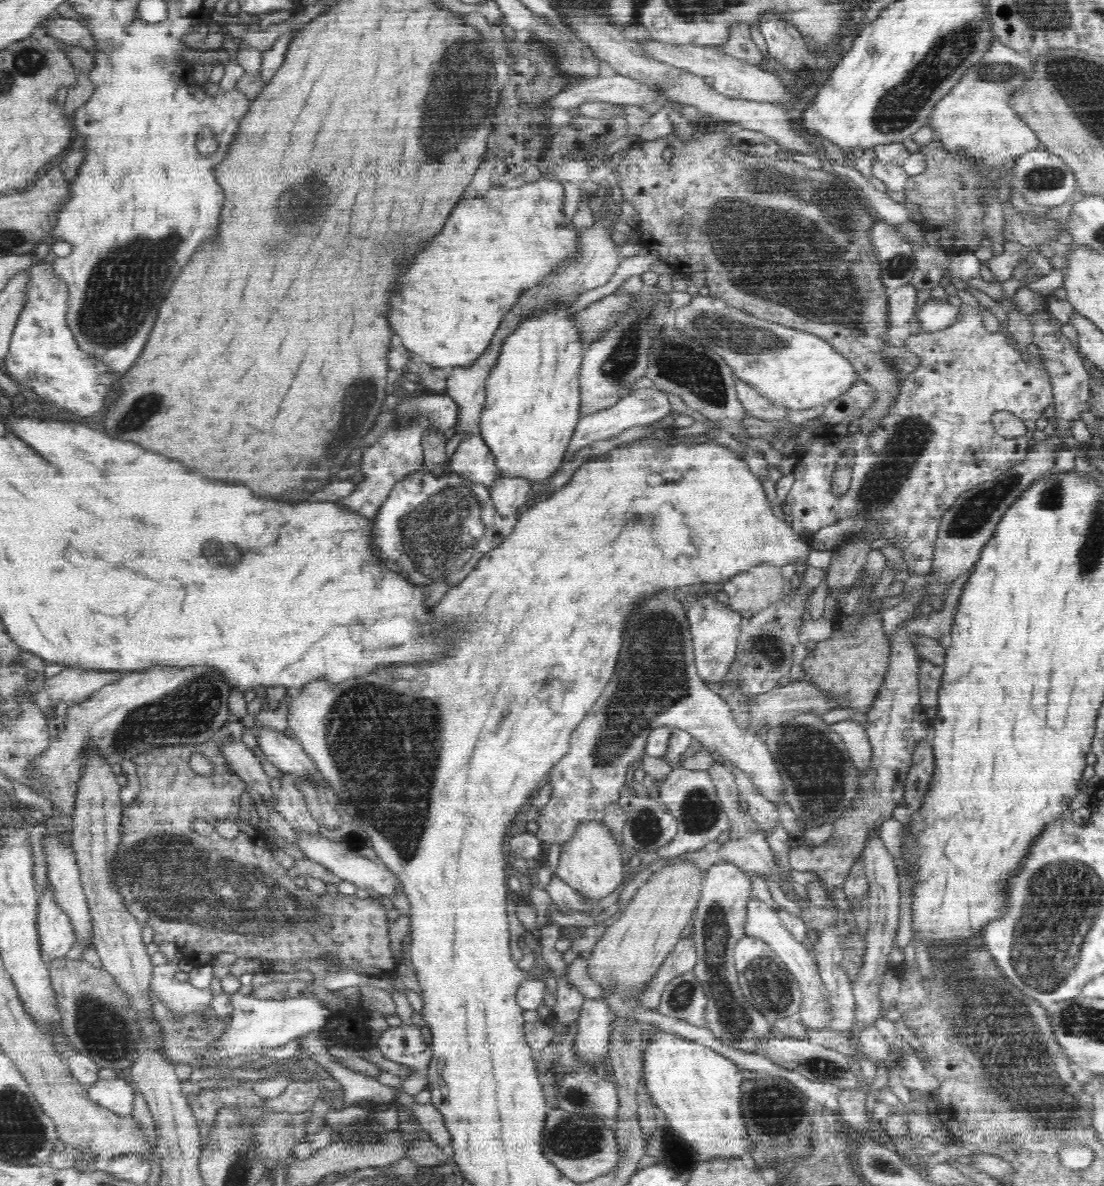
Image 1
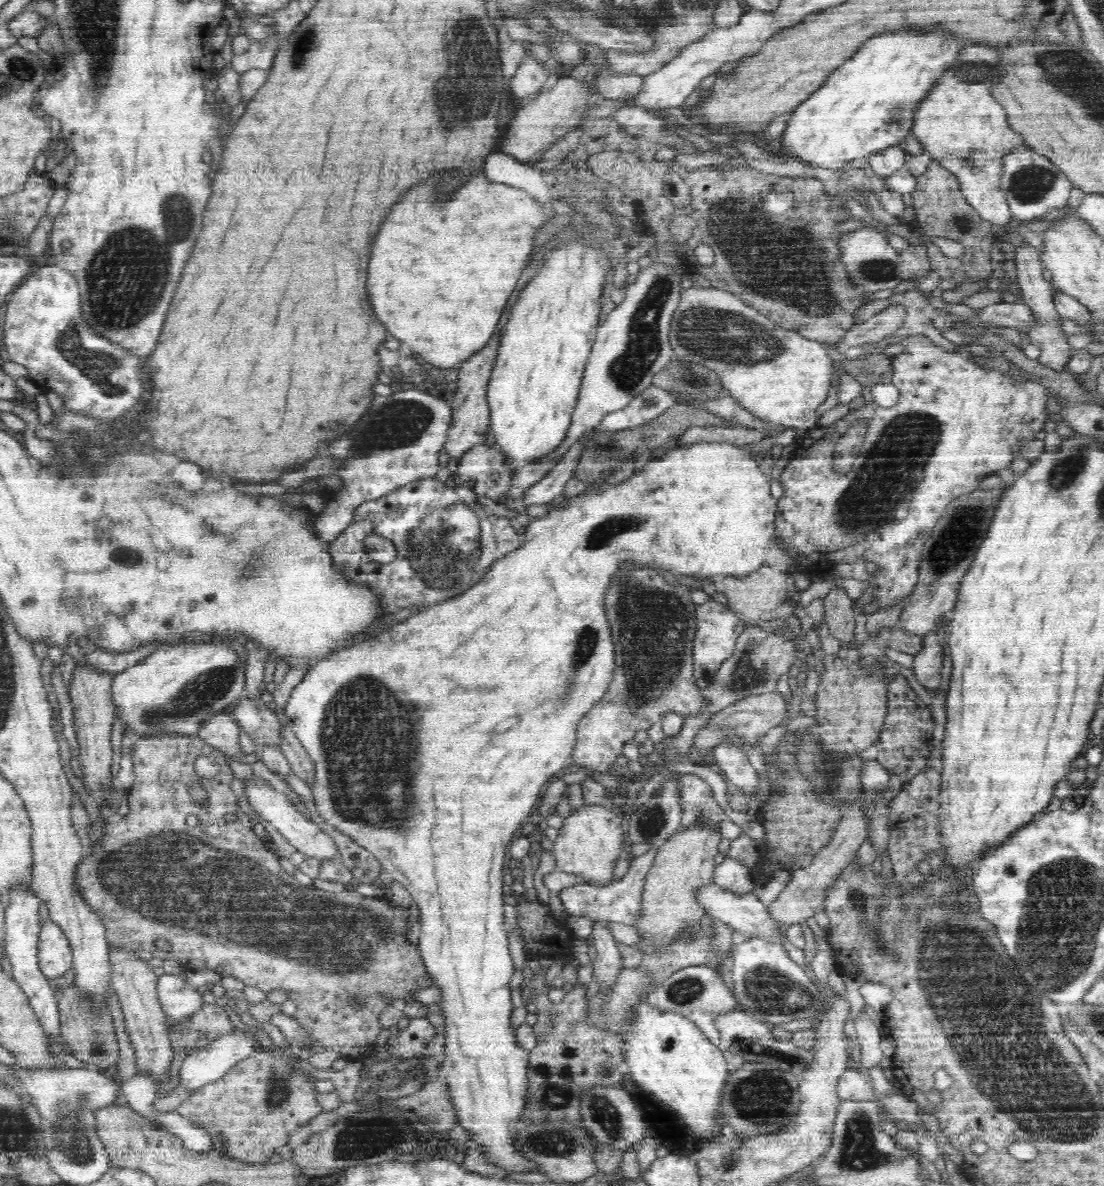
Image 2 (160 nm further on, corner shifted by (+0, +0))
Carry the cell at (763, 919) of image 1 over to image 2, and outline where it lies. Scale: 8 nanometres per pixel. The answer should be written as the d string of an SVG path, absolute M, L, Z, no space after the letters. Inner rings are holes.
M712 882L702 886L696 893L696 898L700 906L703 906L705 914L709 914L714 919L718 919L722 923L732 927L738 932L739 937L743 940L751 938L768 939L770 942L780 943L783 947L784 940L780 924L770 916L767 907L754 895L754 893L738 894L730 892Z

